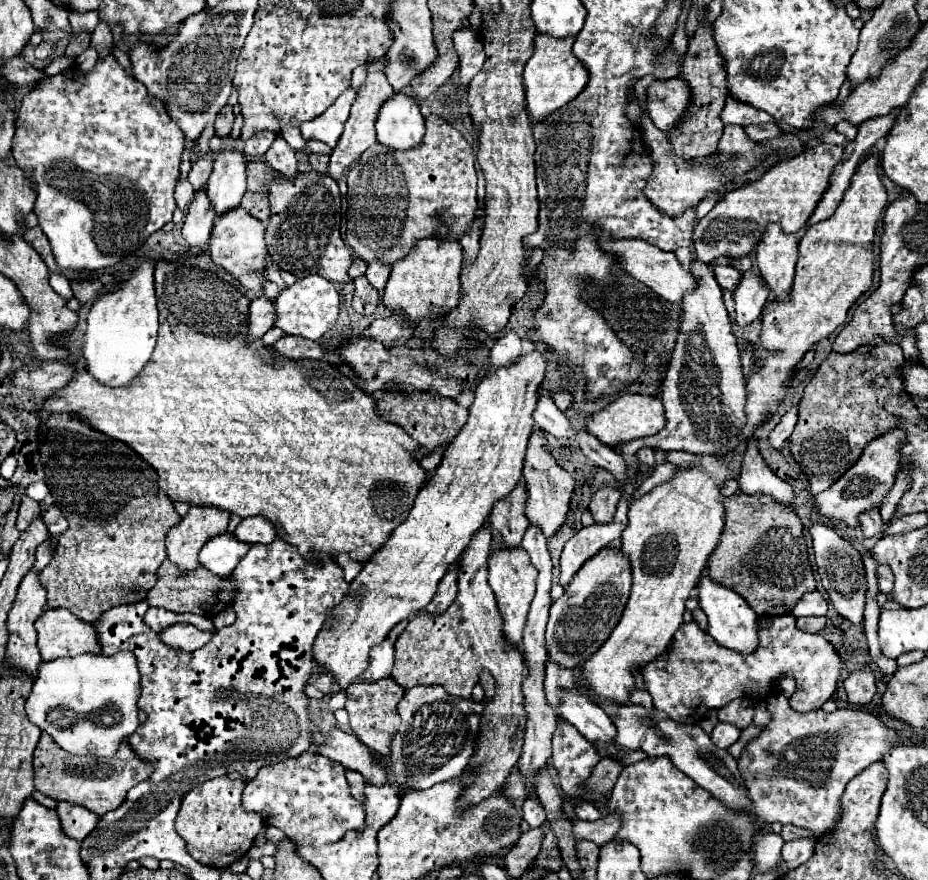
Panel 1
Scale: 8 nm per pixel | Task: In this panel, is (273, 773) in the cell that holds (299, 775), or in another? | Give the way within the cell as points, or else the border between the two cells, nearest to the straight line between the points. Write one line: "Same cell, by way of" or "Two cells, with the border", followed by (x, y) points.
Same cell, by way of (288, 782)

